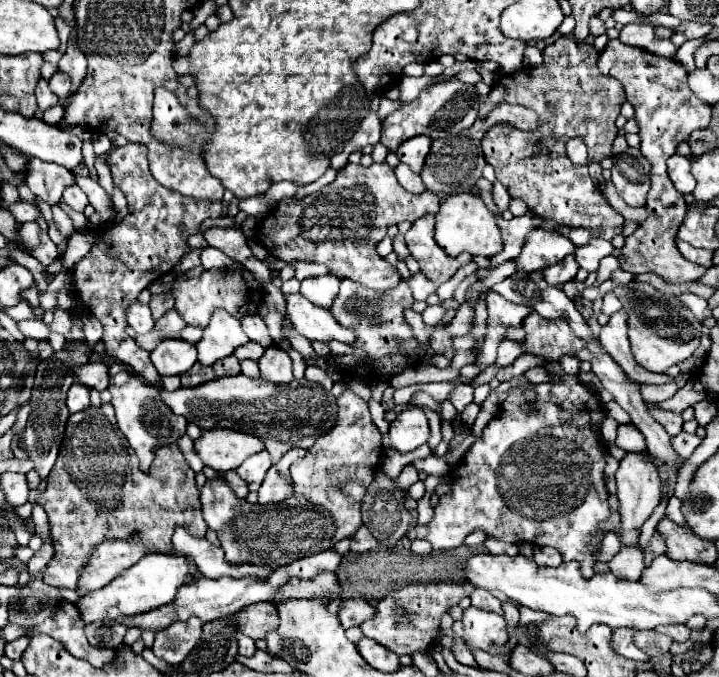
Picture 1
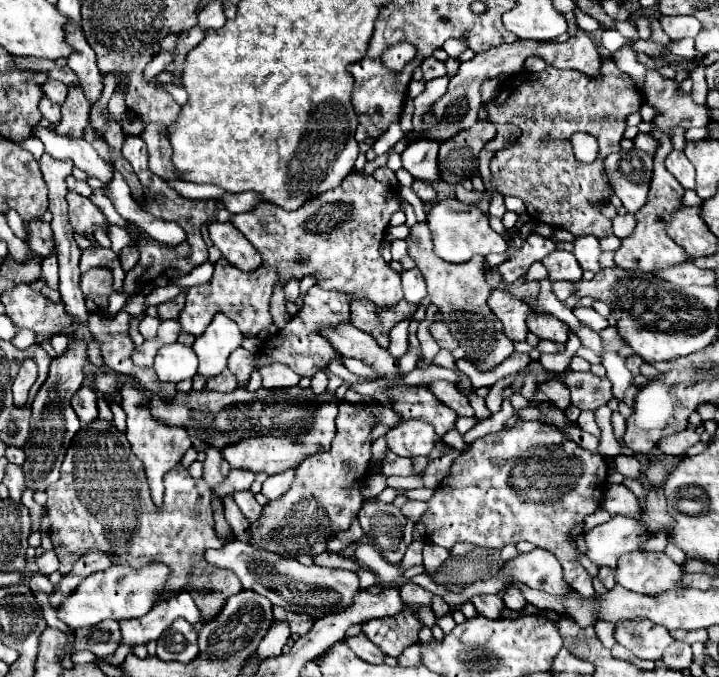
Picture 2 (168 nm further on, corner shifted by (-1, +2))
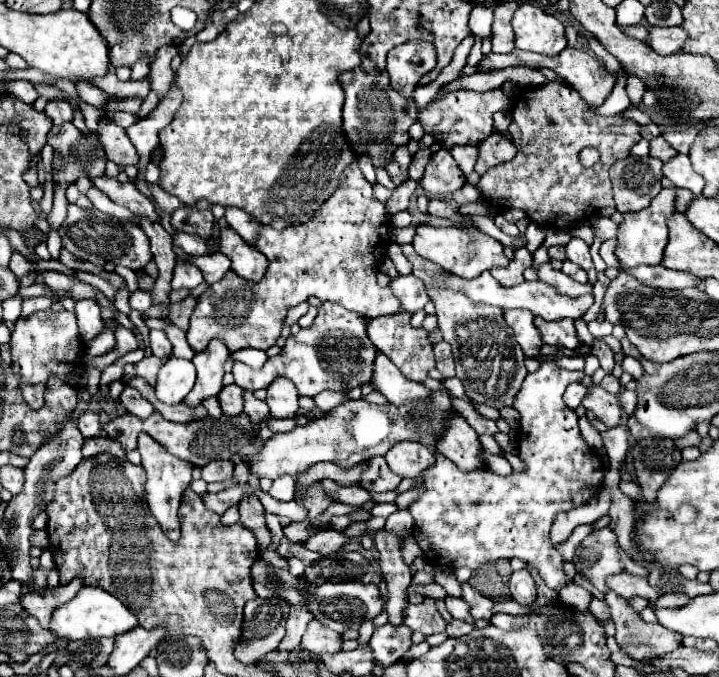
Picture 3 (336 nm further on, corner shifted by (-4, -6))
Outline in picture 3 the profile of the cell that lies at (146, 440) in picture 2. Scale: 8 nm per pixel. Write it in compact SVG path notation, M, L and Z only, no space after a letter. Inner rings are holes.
M147 433L139 435L139 453L141 453L141 465L145 467L147 473L147 483L145 483L145 493L147 493L147 505L153 513L153 517L159 521L163 533L177 541L179 537L179 517L177 517L177 509L179 509L179 501L183 495L183 489L189 485L191 481L191 471L193 471L193 463L175 457L173 453L169 453L163 445L159 445L155 439L151 439Z

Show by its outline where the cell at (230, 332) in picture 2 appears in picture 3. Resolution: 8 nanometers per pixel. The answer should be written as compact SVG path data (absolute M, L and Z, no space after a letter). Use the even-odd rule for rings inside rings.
M213 339L205 351L199 351L193 357L193 365L197 369L197 383L191 393L185 397L187 405L199 405L203 399L217 395L223 387L225 363L229 359L229 349L223 341Z

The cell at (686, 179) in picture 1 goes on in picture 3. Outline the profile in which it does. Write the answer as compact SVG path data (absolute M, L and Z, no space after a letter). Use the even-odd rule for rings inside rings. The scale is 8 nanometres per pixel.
M675 155L669 163L663 165L663 175L675 185L675 187L683 187L689 189L693 195L699 195L703 191L703 177L699 173L693 171L691 161L687 155Z

